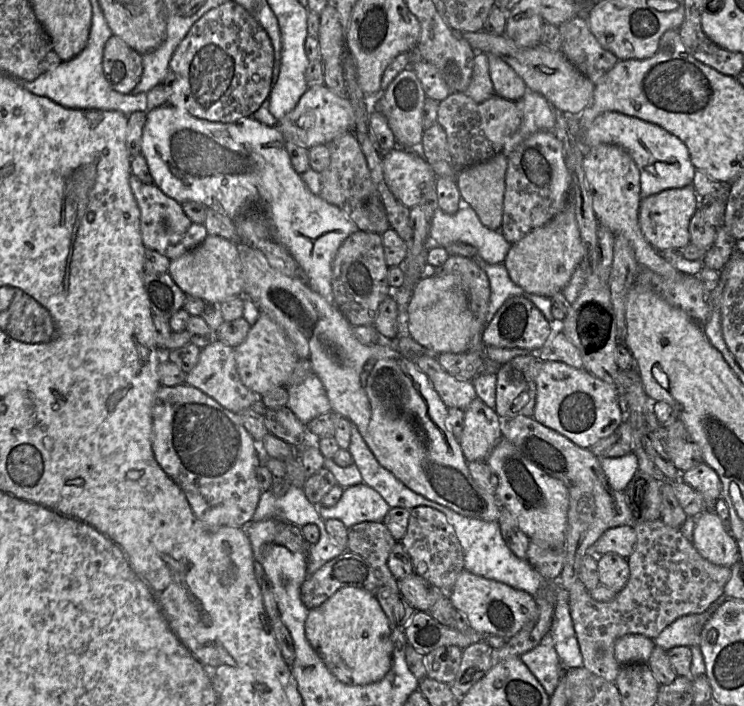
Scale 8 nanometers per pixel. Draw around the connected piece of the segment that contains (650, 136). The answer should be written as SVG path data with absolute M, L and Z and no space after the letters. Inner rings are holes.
M605 112L596 117L590 126L581 126L578 116L564 113L571 134L589 150L599 144L618 145L625 149L640 172L640 196L645 199L665 189L683 188L693 184L696 168L693 166L687 146L662 127L619 112Z

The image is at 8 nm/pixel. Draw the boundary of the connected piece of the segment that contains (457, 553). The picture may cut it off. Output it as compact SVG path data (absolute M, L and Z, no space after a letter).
M428 506L413 508L406 533L399 542L411 557L414 573L448 594L464 570L464 554L454 527L446 516Z

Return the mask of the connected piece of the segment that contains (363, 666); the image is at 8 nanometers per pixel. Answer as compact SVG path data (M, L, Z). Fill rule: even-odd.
M356 588L336 591L320 606L310 609L305 620L305 636L342 683L363 685L381 680L391 667L392 640L389 621L375 595Z

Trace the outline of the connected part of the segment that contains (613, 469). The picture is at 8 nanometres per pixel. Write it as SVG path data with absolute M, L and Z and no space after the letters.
M634 453L617 458L601 457L600 463L610 487L617 491L627 488L639 466Z

